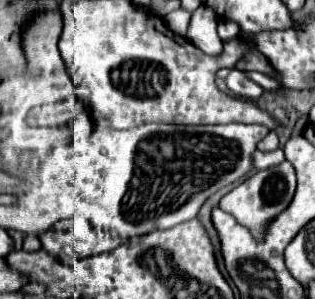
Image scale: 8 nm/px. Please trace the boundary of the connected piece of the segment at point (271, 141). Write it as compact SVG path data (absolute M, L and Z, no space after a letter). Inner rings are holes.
M270 131L266 139L258 143L260 151L273 151L279 148L279 138L275 131Z

